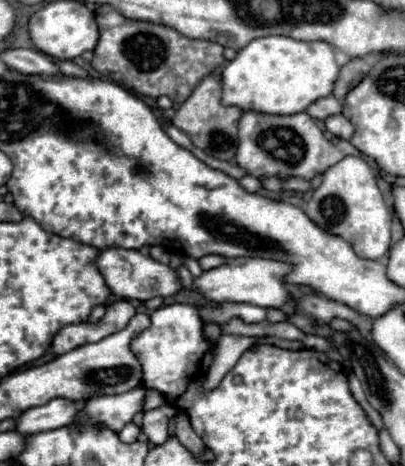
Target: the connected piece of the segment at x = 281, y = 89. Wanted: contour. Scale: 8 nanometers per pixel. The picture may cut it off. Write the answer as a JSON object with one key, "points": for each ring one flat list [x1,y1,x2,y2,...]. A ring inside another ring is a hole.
{"points":[[265,36,249,42,221,72,225,106,237,106,245,112,297,114,321,96,329,96,337,80,339,66,333,46,327,42,301,42,285,36]]}

